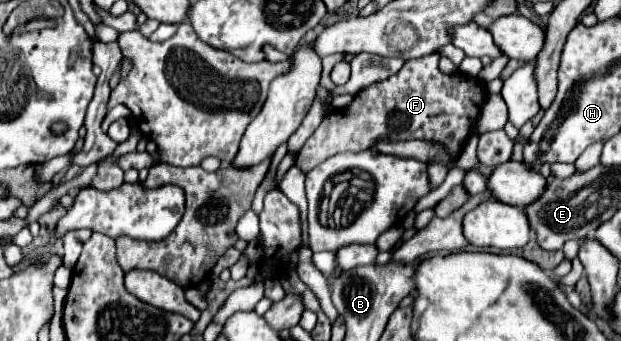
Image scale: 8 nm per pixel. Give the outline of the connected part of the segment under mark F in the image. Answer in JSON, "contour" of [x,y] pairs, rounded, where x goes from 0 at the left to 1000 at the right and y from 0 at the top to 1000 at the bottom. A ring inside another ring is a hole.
{"contour":[[[709,158],[657,176],[634,223],[580,264],[570,282],[567,305],[554,323],[528,328],[512,381],[477,452],[477,487],[486,504],[499,504],[506,487],[538,452],[583,446],[615,411],[702,411],[721,428],[725,446],[741,446],[760,375],[760,334],[767,358],[786,276],[779,264],[779,240],[770,229],[750,217],[744,223],[738,211],[725,223],[712,217],[705,199],[705,176]]]}

